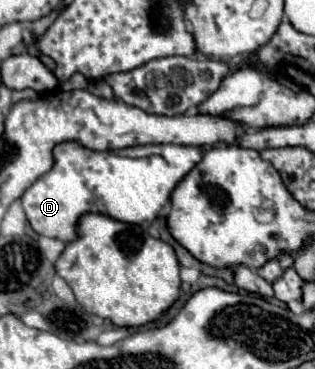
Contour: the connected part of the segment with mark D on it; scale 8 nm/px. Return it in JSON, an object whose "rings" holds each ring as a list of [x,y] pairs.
{"rings":[[[76,141],[58,143],[52,151],[54,165],[20,197],[22,209],[38,235],[60,241],[76,239],[78,217],[84,213],[102,213],[112,219],[148,229],[174,187],[202,159],[200,147],[186,145],[150,145],[148,157],[122,157],[114,151],[92,151]]]}

